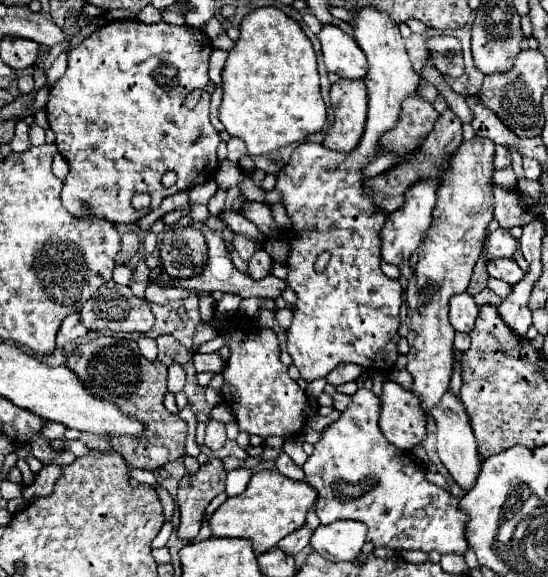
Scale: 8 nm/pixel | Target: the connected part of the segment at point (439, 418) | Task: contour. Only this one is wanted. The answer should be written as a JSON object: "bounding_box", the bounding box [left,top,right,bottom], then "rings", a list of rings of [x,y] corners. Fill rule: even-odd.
{"bounding_box":[431,392,481,492],"rings":[[[447,392],[447,396],[443,396],[443,400],[435,406],[435,412],[431,412],[435,424],[437,424],[437,452],[441,462],[445,464],[445,468],[449,470],[451,478],[459,484],[459,488],[463,492],[469,492],[475,486],[475,480],[481,472],[481,460],[477,456],[477,442],[475,436],[471,432],[471,424],[467,420],[467,412],[463,408],[463,402],[453,396],[451,392]]]}

